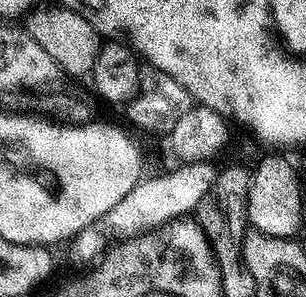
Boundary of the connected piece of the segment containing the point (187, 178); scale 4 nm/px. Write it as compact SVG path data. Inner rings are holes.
M210 160L188 161L176 164L172 173L159 173L156 177L144 176L133 187L133 191L129 191L125 199L121 199L121 203L109 207L109 211L105 211L101 219L97 219L89 227L82 229L76 237L71 238L66 246L68 259L75 265L90 266L104 256L108 248L107 241L132 241L134 237L142 237L144 233L160 229L170 221L178 221L194 214L201 199L205 199L205 191L209 191L209 187L213 187L215 182L217 169L212 165Z

